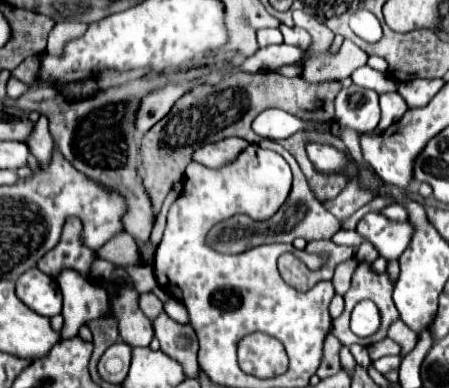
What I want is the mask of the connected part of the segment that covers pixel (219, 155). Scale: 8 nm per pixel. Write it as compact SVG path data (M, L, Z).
M229 137L217 143L209 143L199 149L199 153L193 155L193 159L209 169L221 169L225 163L231 163L231 159L237 159L241 151L247 149L247 141L239 137Z

